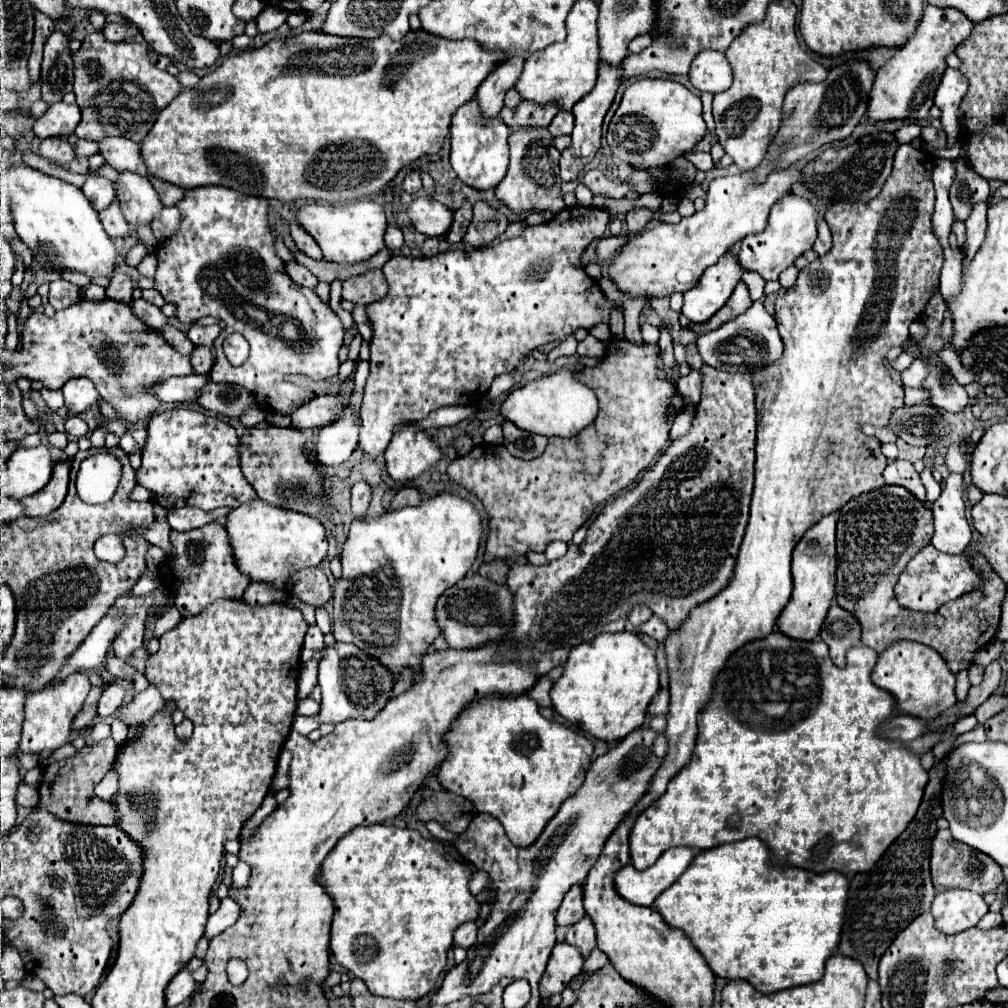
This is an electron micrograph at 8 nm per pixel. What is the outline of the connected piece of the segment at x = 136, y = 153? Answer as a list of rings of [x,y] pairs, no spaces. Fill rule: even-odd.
[[[100,139],[98,153],[116,171],[130,171],[136,175],[146,175],[146,165],[140,157],[140,145],[130,139]]]

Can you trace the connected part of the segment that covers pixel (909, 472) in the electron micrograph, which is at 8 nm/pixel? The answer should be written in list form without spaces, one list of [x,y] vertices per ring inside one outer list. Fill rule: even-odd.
[[[896,459],[896,461],[888,463],[888,467],[884,469],[884,479],[890,485],[902,485],[902,487],[906,487],[920,501],[926,501],[926,489],[924,489],[924,485],[920,481],[918,471],[914,469],[914,465],[910,461]]]

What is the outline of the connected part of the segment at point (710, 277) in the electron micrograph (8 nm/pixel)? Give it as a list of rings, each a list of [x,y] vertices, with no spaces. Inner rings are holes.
[[[722,255],[722,259],[708,267],[700,281],[684,293],[682,315],[688,317],[692,323],[708,321],[718,309],[724,307],[738,281],[740,267],[736,263],[736,255]]]

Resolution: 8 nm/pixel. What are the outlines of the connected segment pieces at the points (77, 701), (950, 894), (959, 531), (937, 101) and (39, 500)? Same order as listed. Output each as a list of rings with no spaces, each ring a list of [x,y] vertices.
[[[76,673],[66,677],[60,685],[52,689],[44,689],[38,693],[30,693],[26,699],[26,719],[22,729],[20,749],[24,753],[52,753],[62,745],[70,743],[72,721],[82,711],[82,705],[90,693],[92,685],[86,673]]]
[[[964,889],[940,891],[932,903],[936,927],[946,935],[954,935],[974,927],[986,913],[988,905],[982,895]]]
[[[950,473],[944,487],[942,495],[932,503],[934,511],[934,537],[932,545],[942,551],[942,553],[962,553],[968,543],[972,541],[972,529],[966,521],[964,515],[964,499],[962,499],[962,475],[960,473]]]
[[[948,69],[938,85],[936,97],[934,97],[934,105],[942,111],[942,129],[948,135],[948,149],[952,149],[958,143],[958,133],[960,133],[960,125],[956,121],[956,109],[962,101],[962,97],[968,91],[968,79],[964,73],[960,73],[958,69]]]
[[[58,463],[54,467],[50,483],[36,495],[30,495],[28,499],[22,501],[26,517],[46,517],[48,513],[56,511],[62,505],[68,491],[68,471],[70,471],[68,463]]]

